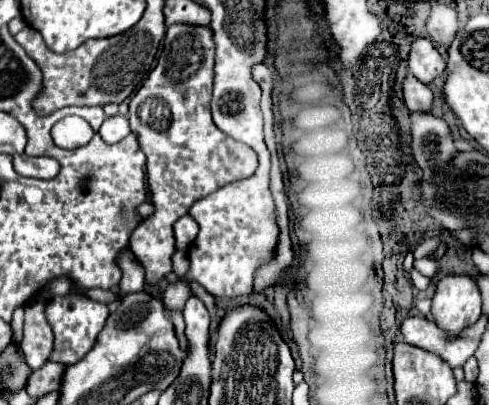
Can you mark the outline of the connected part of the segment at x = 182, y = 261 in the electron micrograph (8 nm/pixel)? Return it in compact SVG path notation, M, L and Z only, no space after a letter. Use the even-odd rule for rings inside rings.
M175 250L175 254L173 254L171 260L173 260L173 272L175 272L177 276L185 274L185 270L187 270L187 266L189 266L189 264L187 264L187 262L189 262L189 260L187 260L187 254L185 254L183 250Z

